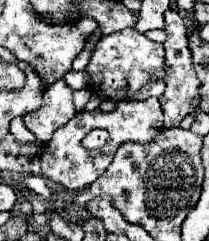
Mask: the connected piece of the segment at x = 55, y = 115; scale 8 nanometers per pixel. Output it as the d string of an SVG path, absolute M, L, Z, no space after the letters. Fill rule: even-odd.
M60 79L58 83L46 87L44 91L44 105L40 111L32 111L24 117L26 127L34 133L40 143L48 143L54 131L66 125L76 115L72 105L72 89Z

